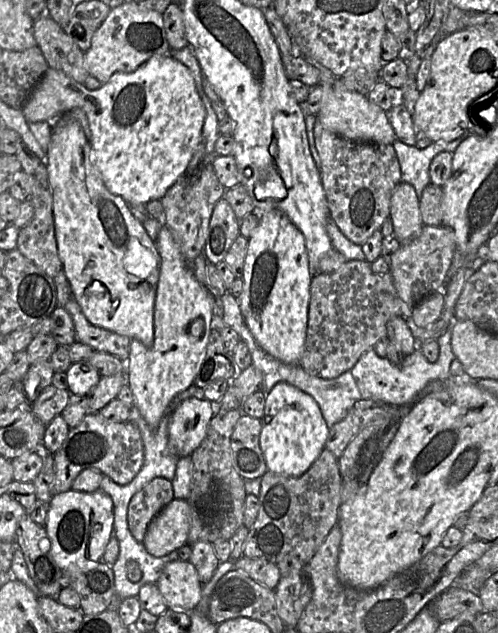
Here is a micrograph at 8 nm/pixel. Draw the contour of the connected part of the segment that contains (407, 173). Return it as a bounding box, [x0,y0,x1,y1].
[392,131,471,200]

